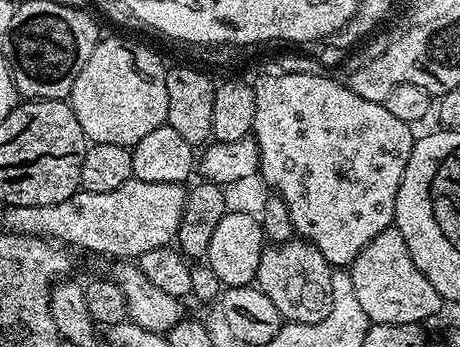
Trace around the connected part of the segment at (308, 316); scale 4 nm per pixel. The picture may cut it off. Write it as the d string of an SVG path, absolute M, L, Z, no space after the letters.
M293 236L284 243L265 245L262 260L258 260L255 285L270 296L285 323L318 324L318 320L326 320L326 316L330 316L330 308L334 304L333 273L333 267L328 265L315 244Z

